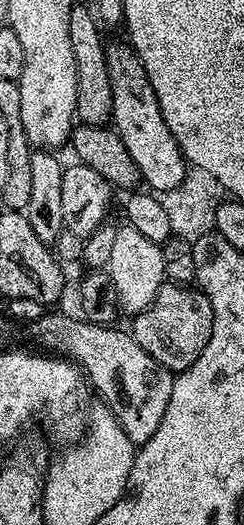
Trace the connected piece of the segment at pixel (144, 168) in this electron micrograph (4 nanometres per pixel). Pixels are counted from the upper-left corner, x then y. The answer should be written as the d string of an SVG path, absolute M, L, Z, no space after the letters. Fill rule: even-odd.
M125 39L106 44L106 61L108 79L112 81L112 127L120 134L128 154L132 154L132 162L142 175L141 183L155 193L168 194L185 181L188 165L176 138L172 138L172 130L168 130L168 122L164 122L156 90L148 82L148 70L144 70L144 62Z

